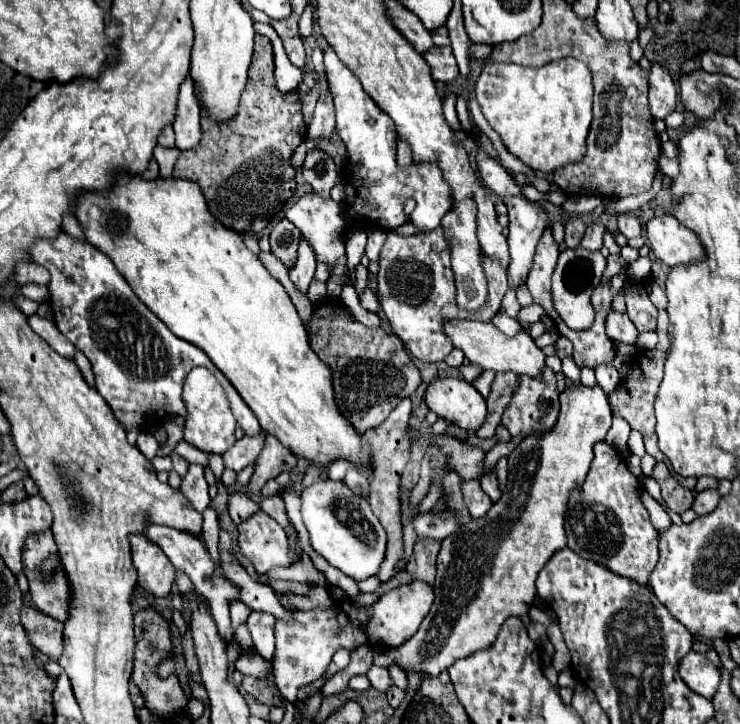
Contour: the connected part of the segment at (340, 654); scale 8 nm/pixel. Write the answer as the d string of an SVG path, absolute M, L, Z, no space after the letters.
M337 650L331 664L327 666L327 672L323 674L325 680L329 680L333 674L337 674L339 670L343 670L349 664L349 650Z

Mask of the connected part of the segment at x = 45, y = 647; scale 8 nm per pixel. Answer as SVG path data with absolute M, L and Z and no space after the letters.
M21 608L21 626L25 628L29 642L51 660L59 660L63 654L63 622L39 614L39 610Z

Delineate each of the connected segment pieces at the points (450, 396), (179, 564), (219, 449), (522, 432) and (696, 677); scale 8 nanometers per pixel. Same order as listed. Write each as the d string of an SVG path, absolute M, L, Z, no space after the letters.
M457 378L433 380L427 386L425 402L437 416L447 418L463 430L477 432L487 416L485 398L473 388L473 384Z
M151 524L145 530L145 536L151 542L155 542L157 546L161 546L161 550L169 556L171 564L175 566L175 570L185 572L191 578L193 586L211 602L211 614L213 614L213 620L217 624L217 632L221 634L221 638L225 638L225 642L229 646L233 642L233 628L231 628L231 620L229 620L229 604L233 600L239 600L239 588L235 584L231 584L227 578L221 576L221 566L211 560L209 552L203 548L199 538L195 538L193 534L181 532L181 530L169 528L169 526L155 526L155 524Z
M193 368L185 378L183 386L183 402L187 408L185 422L185 440L193 442L199 450L223 454L235 444L235 418L229 408L229 400L225 396L223 386L213 378L213 374L205 368Z
M543 368L539 376L519 376L519 386L515 388L509 406L503 412L503 426L513 436L529 436L529 434L541 434L549 430L559 416L559 392L557 392L557 380L551 368Z
M691 650L687 656L683 656L679 660L679 676L683 678L683 682L697 694L705 696L707 700L713 698L721 674L717 670L717 666L713 662L707 660L705 654Z

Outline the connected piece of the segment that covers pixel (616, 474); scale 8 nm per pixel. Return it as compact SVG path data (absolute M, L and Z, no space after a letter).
M597 442L593 446L593 462L585 482L569 494L565 534L567 546L581 558L595 560L615 574L647 584L649 574L659 560L659 532L653 528L639 496L639 482L629 472L625 458L607 442Z

